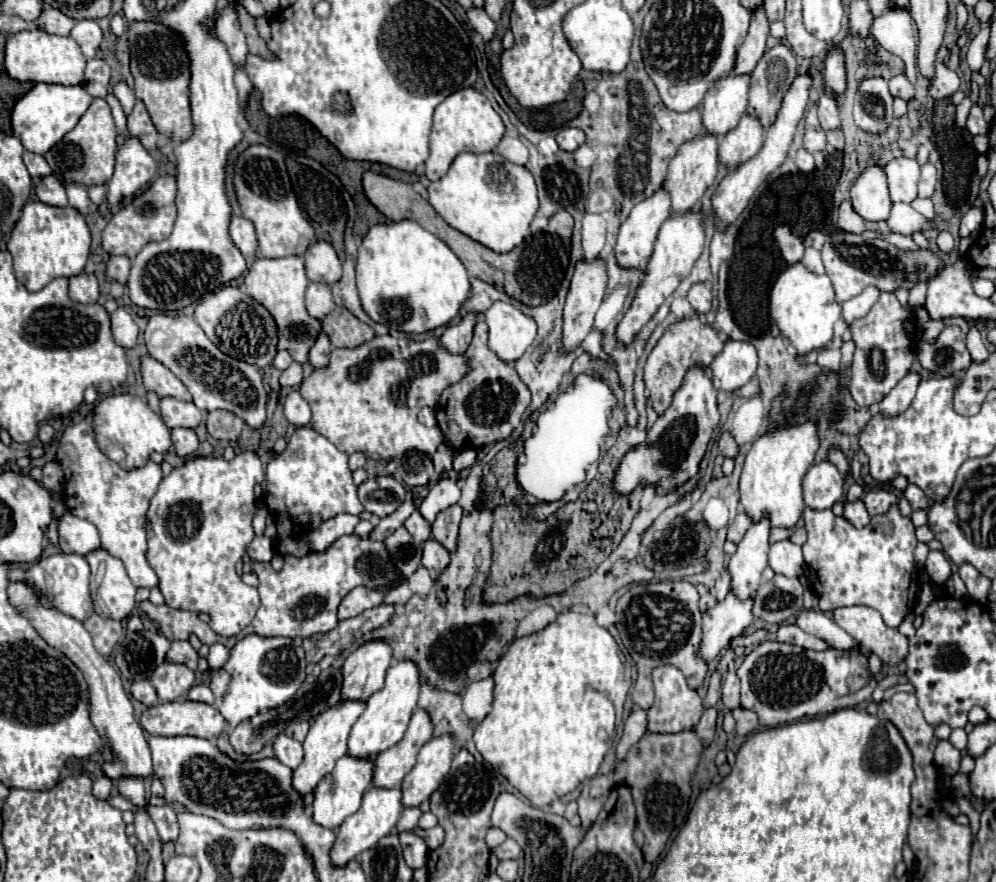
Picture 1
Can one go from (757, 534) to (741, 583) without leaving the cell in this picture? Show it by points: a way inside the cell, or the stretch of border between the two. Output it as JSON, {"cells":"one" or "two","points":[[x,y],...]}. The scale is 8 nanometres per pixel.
{"cells":"one","points":[[747,559]]}

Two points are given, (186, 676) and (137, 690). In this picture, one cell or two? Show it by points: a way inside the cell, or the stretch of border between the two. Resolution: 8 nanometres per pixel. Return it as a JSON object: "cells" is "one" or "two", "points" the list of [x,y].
{"cells":"two","points":[[149,679],[149,681],[154,685],[154,688],[156,688],[156,692],[158,693],[158,698],[160,702]]}

